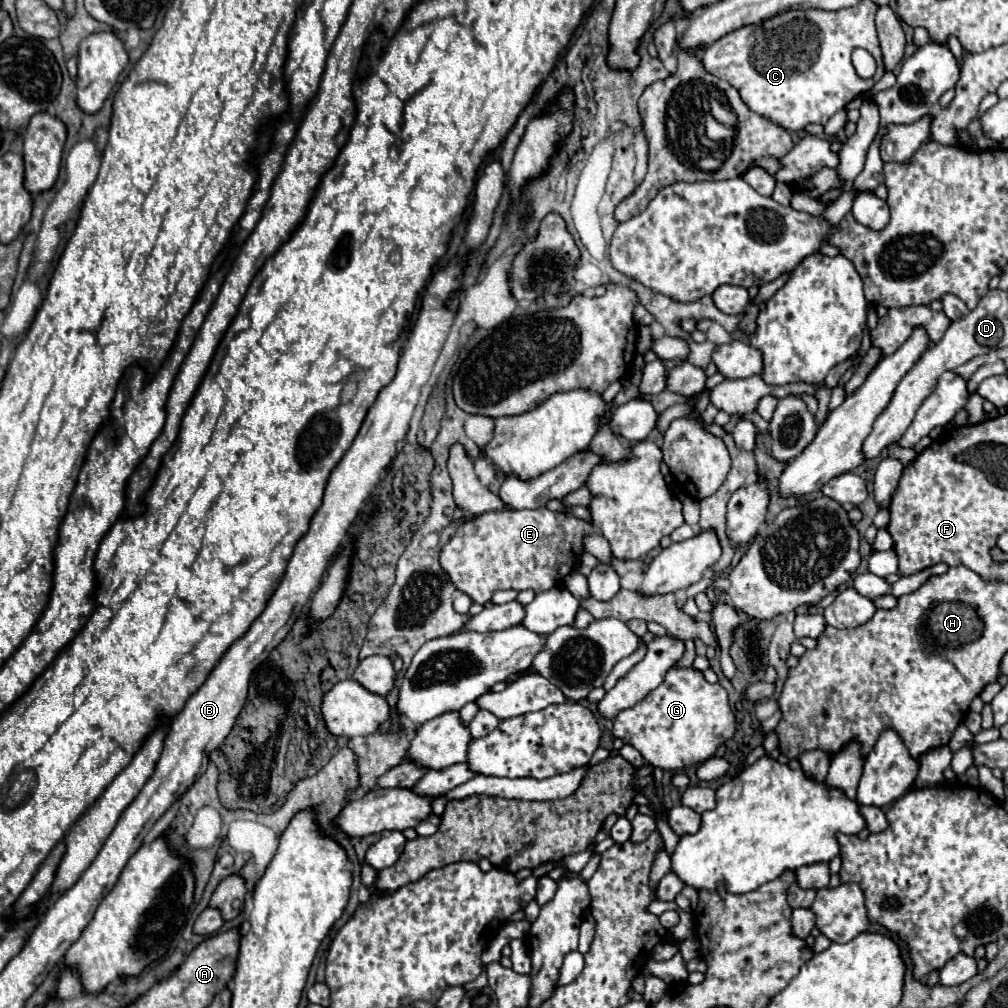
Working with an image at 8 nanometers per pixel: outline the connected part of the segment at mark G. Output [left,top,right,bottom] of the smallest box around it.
[612,667,736,771]

